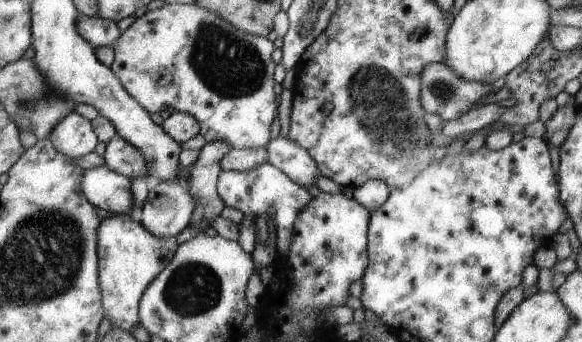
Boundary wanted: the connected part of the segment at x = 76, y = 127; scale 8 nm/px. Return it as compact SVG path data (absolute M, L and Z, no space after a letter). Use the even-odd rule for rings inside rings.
M74 110L55 123L47 138L58 153L71 160L91 152L98 142L91 122Z

